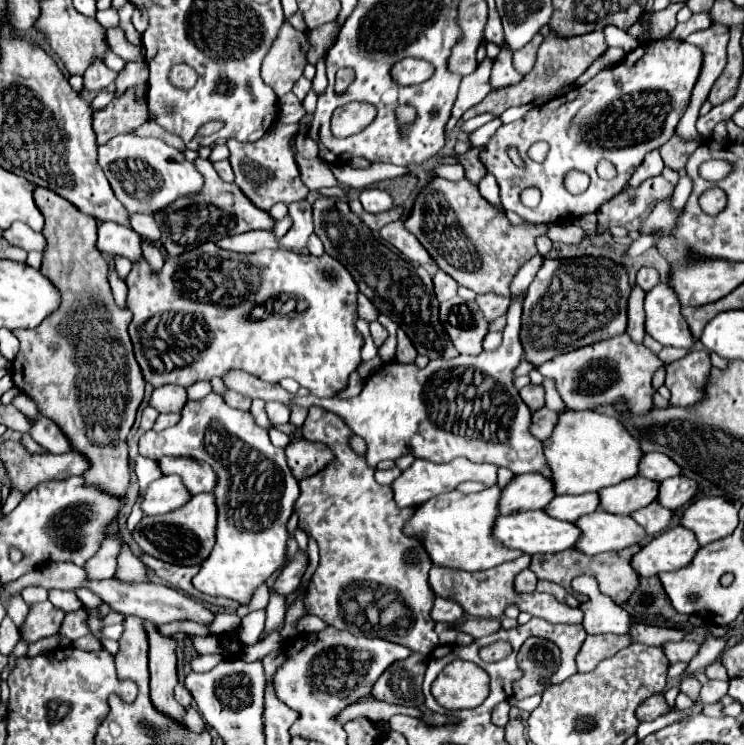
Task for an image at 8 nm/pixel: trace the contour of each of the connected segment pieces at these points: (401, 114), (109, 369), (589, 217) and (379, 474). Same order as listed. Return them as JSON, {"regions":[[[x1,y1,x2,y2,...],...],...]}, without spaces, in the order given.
{"regions":[[[399,106,399,110,395,110,395,116,399,118,401,128,405,128,405,126,413,124,413,122,415,122,415,118,417,118,417,114,415,114,415,108,413,108,413,106]],[[35,188,33,192,35,204,45,216,45,240,47,250,43,250,41,274,53,282,53,286,61,294,61,304,55,314,47,316,35,330,15,330,13,334,21,342,21,348,11,366,13,384,37,402,43,416,51,418,61,432,67,436,73,450,83,450,87,458,91,458,91,470,81,474,87,486,95,486,111,496,125,496,129,486,129,464,127,464,127,444,125,438,135,422,137,406,143,400,145,382,139,370,139,364,133,356,131,338,127,334,127,326,131,322,131,312,127,308,119,308,113,300,111,286,107,282,109,264,103,254,97,250,97,224,95,218,75,210,65,198,51,190]],[[591,213,577,218,575,223,585,230,586,236,592,236,595,231,597,221,597,214]],[[391,468,391,470,375,470,375,480,379,484,391,484,395,478,399,478,401,470,399,468]]]}

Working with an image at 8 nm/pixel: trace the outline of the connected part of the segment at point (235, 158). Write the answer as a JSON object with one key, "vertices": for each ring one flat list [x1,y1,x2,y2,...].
{"vertices":[[277,122,257,142,243,144,243,142,237,142,237,140,227,140,227,148,231,152,229,162,231,162,233,172,235,172,235,184,261,210,267,210,269,212,271,206,277,204,277,202,283,202,283,204,299,202,299,200,305,200,307,194,309,194,309,188,301,180,299,164,297,164,295,154,291,150,291,142,293,142,293,138,299,132,301,132,301,124,299,122,297,124]]}

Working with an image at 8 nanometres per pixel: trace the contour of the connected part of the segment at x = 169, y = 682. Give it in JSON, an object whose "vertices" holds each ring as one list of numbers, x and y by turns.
{"vertices":[[145,622,145,630,147,630,147,642,149,642,149,674,151,674,151,702,155,704,157,710,165,712,167,716,183,722,183,714,185,708,179,706,179,702,175,700,173,688,177,686,179,678,177,678,177,640,171,636,165,636,159,632,159,628,153,622]]}

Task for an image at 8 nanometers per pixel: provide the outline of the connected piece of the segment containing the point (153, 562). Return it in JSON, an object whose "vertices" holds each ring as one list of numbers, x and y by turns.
{"vertices":[[147,554,139,556,139,560,141,560,147,568,151,568,151,570,155,572,155,576,159,576,165,584,169,584,171,588,183,590,183,592,189,594,191,598,199,598,199,600,203,600,203,602,217,604,217,606,223,606,223,608,227,608,227,610,229,610,229,608,235,610,235,608,239,606,239,604,233,602,233,600,227,600,227,598,211,598,211,596,205,596,205,594,201,594,199,590,195,590,193,584,191,584,191,578,193,578,195,572,199,570,199,566,175,566,175,564,167,564,167,562,161,562,161,560,157,560,157,558,151,558,151,556,147,556]]}

